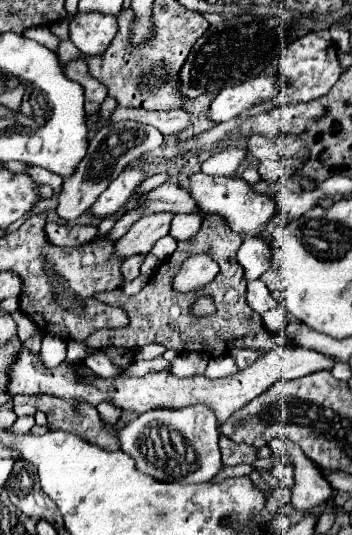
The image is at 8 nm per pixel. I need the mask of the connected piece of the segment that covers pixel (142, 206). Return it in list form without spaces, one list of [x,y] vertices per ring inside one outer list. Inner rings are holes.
[[[164,182],[158,188],[150,190],[148,194],[142,196],[142,202],[128,210],[118,224],[110,230],[110,240],[118,240],[122,238],[130,226],[140,220],[146,214],[156,214],[156,212],[174,212],[174,214],[188,214],[188,212],[196,212],[196,204],[192,200],[192,196],[188,194],[188,190],[176,186],[174,182]]]

